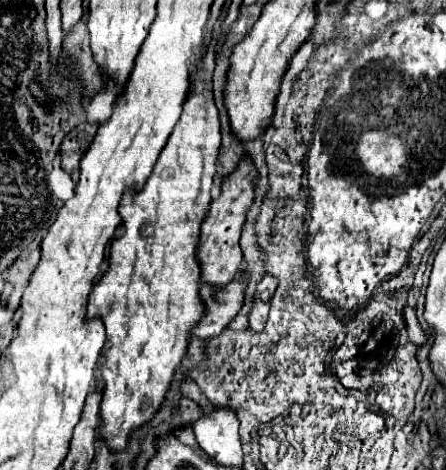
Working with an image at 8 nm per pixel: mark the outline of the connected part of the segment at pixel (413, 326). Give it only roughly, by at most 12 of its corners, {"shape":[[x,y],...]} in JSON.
{"shape":[[405,307],[409,341],[423,345],[427,341],[423,327],[417,321],[415,309]]}

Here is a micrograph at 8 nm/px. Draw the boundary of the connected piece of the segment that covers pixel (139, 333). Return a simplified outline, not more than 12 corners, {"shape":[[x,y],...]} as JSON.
{"shape":[[215,43],[87,315],[115,451],[161,405],[199,307],[221,145]]}

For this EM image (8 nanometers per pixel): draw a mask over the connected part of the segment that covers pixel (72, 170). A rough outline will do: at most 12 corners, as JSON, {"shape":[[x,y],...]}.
{"shape":[[81,123],[59,145],[61,167],[77,183],[79,161],[99,123]]}

